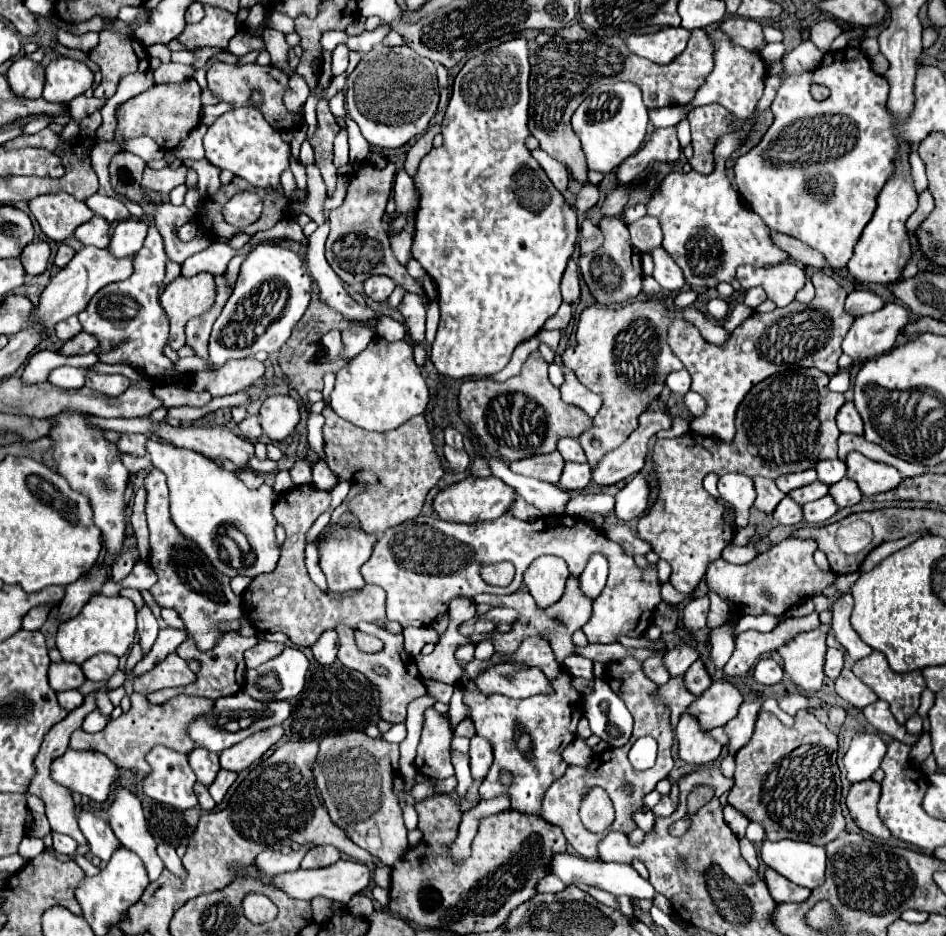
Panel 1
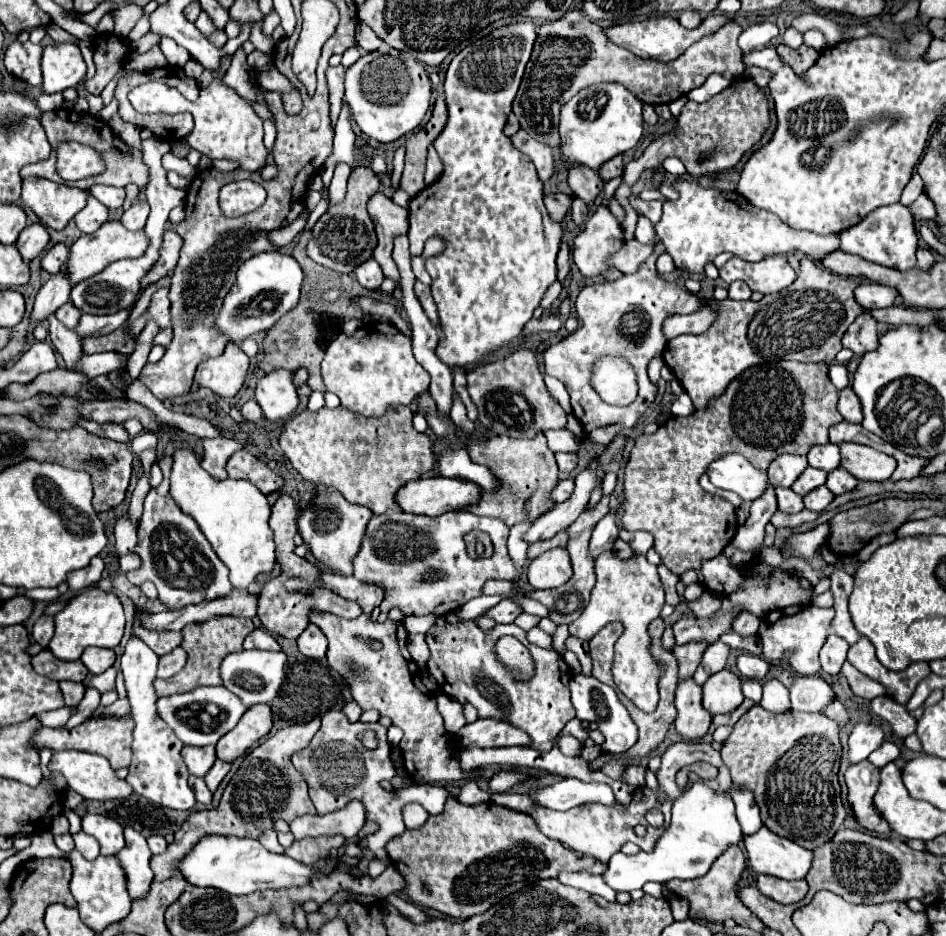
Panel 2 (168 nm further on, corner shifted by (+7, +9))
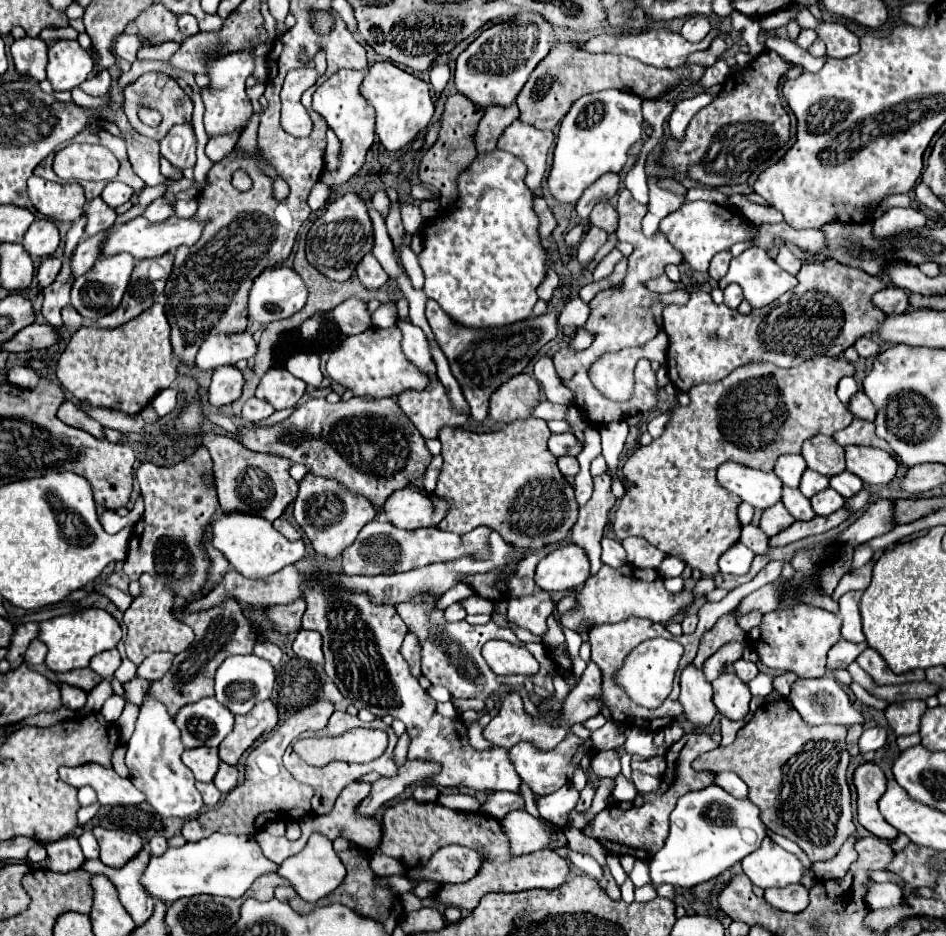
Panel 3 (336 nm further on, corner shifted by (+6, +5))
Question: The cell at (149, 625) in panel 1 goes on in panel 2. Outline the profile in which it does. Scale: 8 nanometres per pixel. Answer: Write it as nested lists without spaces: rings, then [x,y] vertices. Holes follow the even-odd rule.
[[[132,634],[120,660],[122,660],[122,674],[126,680],[128,700],[132,706],[132,718],[136,722],[134,742],[132,742],[134,756],[132,756],[130,774],[126,776],[126,782],[134,788],[134,792],[152,800],[158,806],[190,810],[196,804],[196,798],[192,788],[188,786],[188,768],[180,756],[180,750],[184,744],[176,738],[176,734],[156,712],[158,696],[152,688],[152,682],[156,678],[158,656],[140,638],[136,638],[136,634]]]

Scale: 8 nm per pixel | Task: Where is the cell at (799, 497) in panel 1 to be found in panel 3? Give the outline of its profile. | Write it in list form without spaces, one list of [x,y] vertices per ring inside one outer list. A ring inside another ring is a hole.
[[[809,468],[803,472],[801,486],[799,486],[799,490],[803,492],[803,496],[811,498],[811,496],[815,496],[817,492],[821,492],[825,488],[829,488],[829,478],[827,476],[821,476],[821,474],[817,474],[817,472],[809,470]]]

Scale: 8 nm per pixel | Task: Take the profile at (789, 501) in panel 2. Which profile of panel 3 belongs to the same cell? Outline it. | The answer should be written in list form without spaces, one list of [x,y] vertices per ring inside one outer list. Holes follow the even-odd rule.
[[[783,488],[783,504],[795,516],[795,520],[811,520],[815,516],[809,498],[805,498],[797,488]]]

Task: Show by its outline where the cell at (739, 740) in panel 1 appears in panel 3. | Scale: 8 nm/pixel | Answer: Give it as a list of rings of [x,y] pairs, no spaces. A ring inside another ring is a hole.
[[[759,672],[751,682],[749,682],[749,688],[751,688],[751,694],[753,696],[769,696],[775,688],[773,688],[773,674],[765,674],[765,672]]]

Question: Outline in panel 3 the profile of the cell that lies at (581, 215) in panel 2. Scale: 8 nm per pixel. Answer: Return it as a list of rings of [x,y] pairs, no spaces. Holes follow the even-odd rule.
[[[605,174],[601,180],[597,180],[593,186],[589,186],[585,190],[585,194],[579,198],[579,202],[575,206],[579,218],[587,220],[591,210],[593,210],[593,206],[597,202],[601,202],[601,200],[613,198],[617,194],[617,190],[619,190],[619,176],[617,174]]]

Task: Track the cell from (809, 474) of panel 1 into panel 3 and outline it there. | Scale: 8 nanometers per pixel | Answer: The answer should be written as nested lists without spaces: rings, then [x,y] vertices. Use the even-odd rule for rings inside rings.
[[[787,454],[787,456],[779,456],[779,460],[775,464],[775,474],[781,478],[781,482],[785,486],[799,488],[799,480],[801,480],[801,474],[805,472],[805,468],[807,468],[807,464],[801,454]]]

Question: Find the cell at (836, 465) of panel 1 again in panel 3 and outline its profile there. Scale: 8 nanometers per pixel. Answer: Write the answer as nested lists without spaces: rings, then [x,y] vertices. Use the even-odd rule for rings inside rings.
[[[817,434],[803,444],[801,456],[805,458],[807,466],[819,474],[835,476],[845,470],[845,452],[831,436]]]

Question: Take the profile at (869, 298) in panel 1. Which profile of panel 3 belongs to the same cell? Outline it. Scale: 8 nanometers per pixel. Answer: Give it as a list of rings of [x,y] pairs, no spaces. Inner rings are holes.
[[[889,286],[881,292],[877,292],[873,296],[873,302],[875,306],[879,306],[885,314],[901,314],[909,308],[909,302],[907,302],[907,292],[901,290],[901,288],[895,288],[895,286]]]

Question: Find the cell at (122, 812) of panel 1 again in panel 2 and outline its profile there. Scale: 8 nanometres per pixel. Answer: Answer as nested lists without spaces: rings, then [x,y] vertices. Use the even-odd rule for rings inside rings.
[[[124,826],[124,838],[126,846],[118,852],[118,860],[128,878],[130,898],[142,898],[148,892],[154,876],[150,870],[152,852],[146,844],[146,838],[138,830]]]

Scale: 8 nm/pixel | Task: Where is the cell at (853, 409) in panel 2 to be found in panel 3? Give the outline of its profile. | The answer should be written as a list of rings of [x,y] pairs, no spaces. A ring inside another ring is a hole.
[[[859,390],[859,392],[851,398],[849,410],[853,412],[853,416],[857,416],[857,418],[861,418],[861,420],[869,420],[869,422],[873,422],[873,420],[875,420],[875,414],[877,414],[877,408],[875,408],[873,402],[863,394],[863,390]]]

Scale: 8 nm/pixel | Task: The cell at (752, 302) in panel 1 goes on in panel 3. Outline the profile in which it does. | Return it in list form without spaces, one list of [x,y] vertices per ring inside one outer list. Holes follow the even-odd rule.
[[[737,284],[727,286],[727,288],[723,290],[723,296],[725,296],[725,304],[727,304],[729,308],[737,308],[737,306],[741,304],[741,300],[743,300],[743,292],[741,292],[741,288],[739,288]]]

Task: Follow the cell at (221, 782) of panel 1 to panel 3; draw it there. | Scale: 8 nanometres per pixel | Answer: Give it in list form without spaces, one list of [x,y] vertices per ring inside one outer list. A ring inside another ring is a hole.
[[[221,762],[221,764],[219,764],[219,772],[217,772],[217,776],[215,776],[213,782],[215,782],[215,786],[217,786],[223,794],[227,794],[227,792],[231,792],[231,790],[237,786],[237,778],[239,778],[237,768]]]

